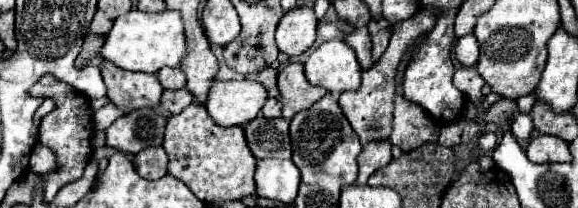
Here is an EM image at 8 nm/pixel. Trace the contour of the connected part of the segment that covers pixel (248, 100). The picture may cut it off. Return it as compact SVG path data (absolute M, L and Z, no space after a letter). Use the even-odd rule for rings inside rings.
M215 80L205 110L219 126L241 126L253 120L267 100L267 90L255 80Z

